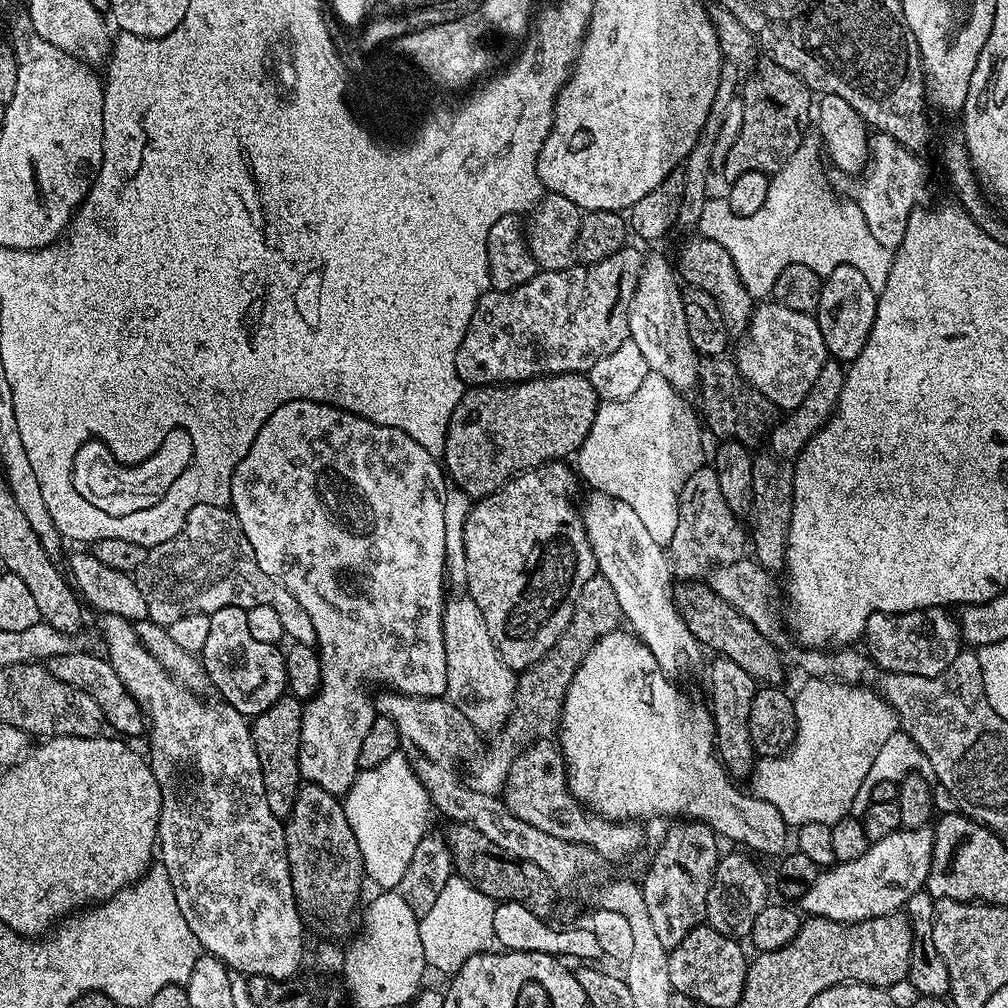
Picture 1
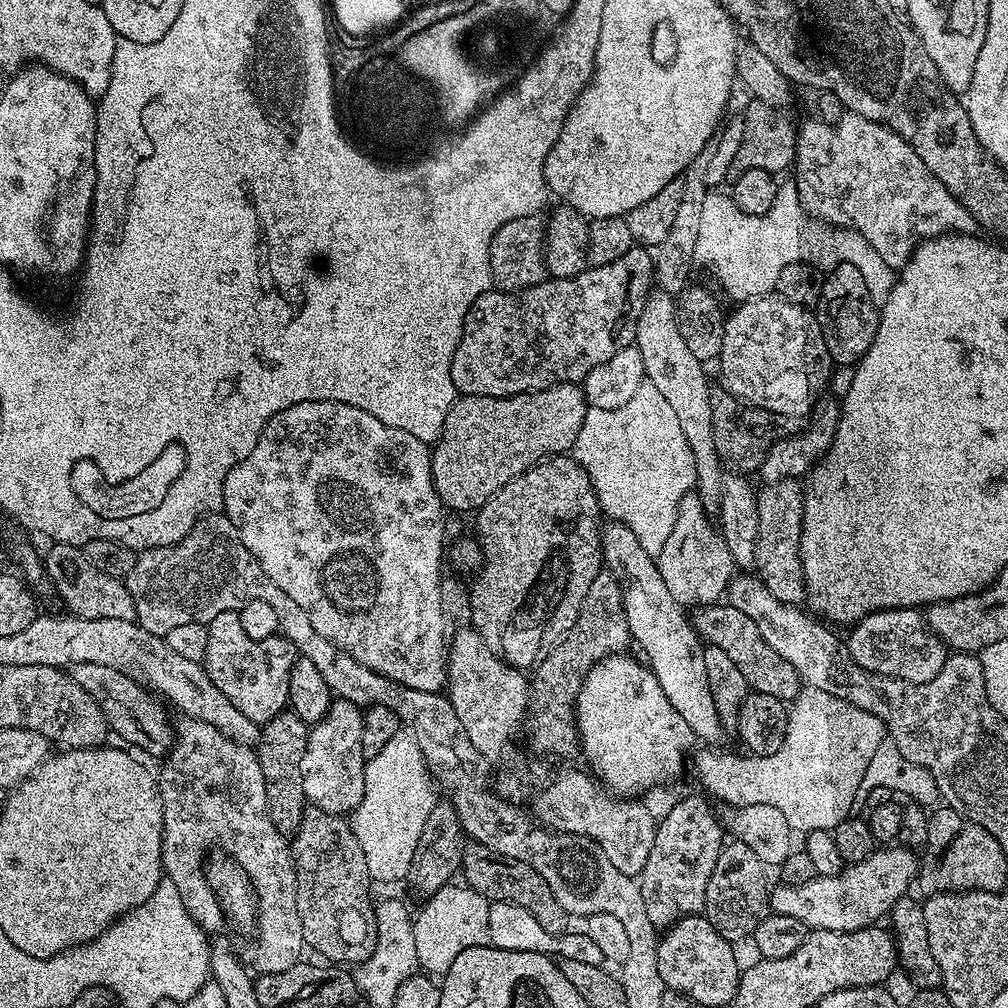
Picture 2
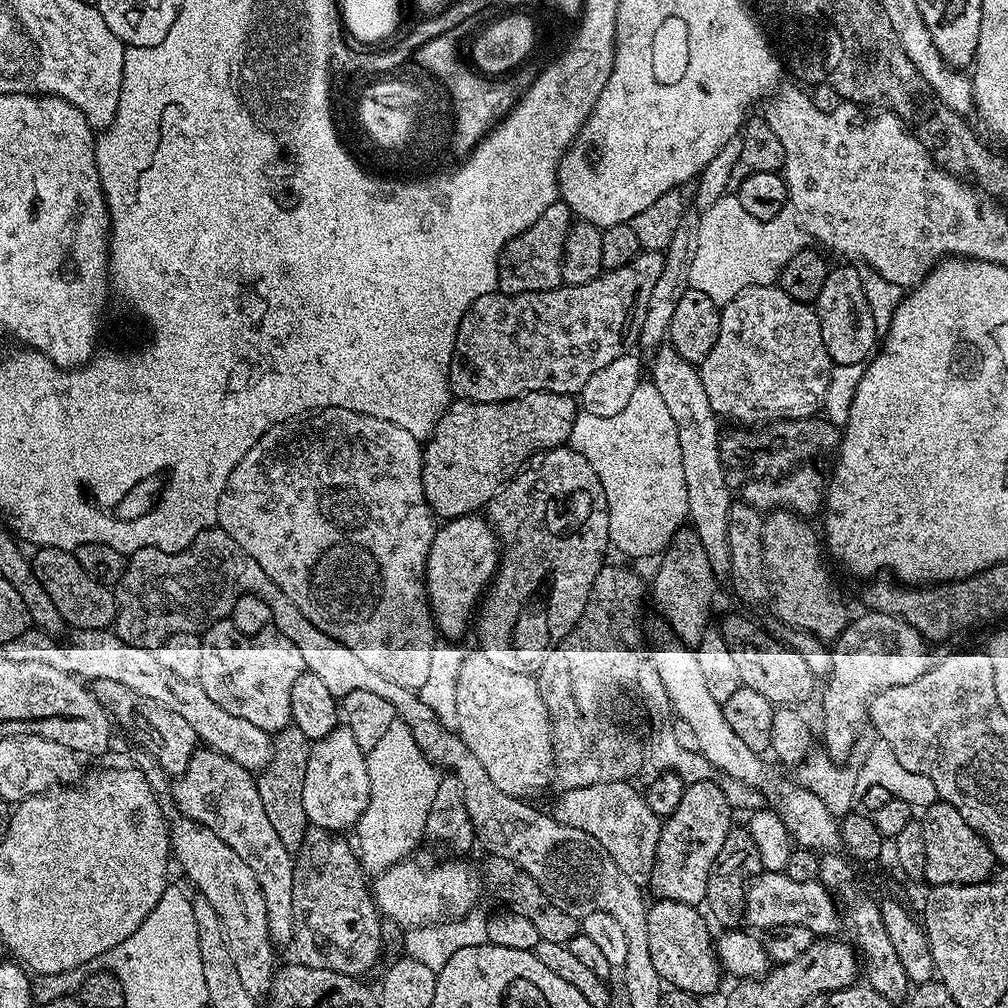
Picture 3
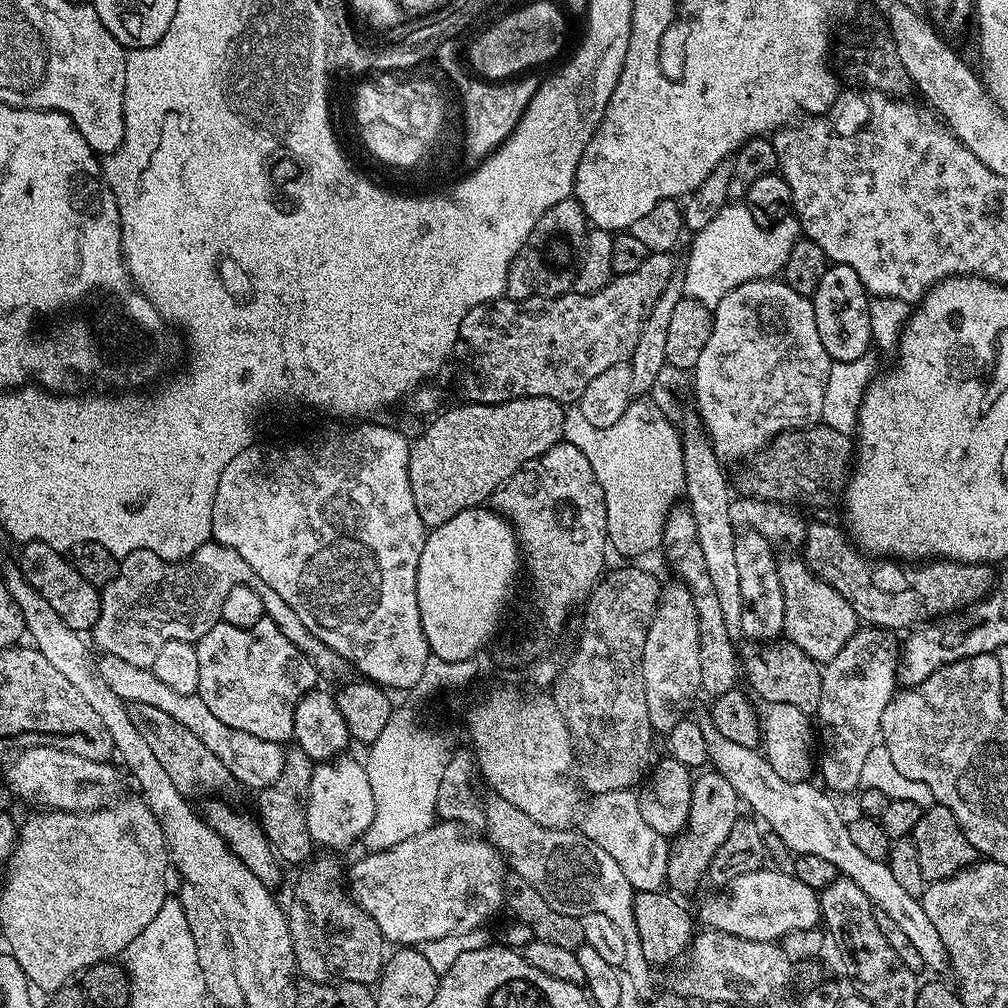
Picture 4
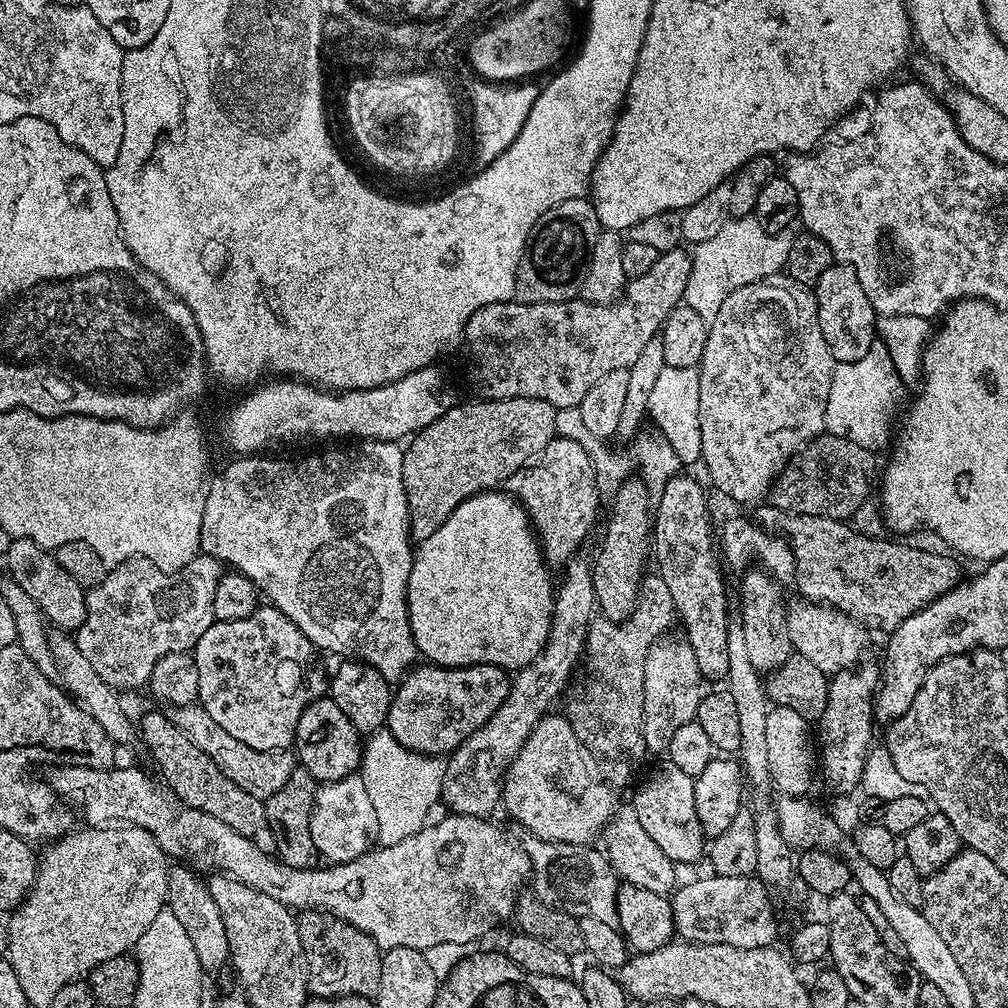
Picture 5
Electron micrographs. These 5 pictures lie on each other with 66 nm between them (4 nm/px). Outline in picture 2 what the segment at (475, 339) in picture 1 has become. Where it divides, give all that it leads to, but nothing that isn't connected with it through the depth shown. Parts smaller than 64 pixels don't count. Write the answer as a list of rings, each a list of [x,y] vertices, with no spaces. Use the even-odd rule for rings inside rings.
[[[633,246],[630,250],[626,250],[626,254],[622,258],[618,258],[614,262],[606,262],[606,266],[598,266],[597,268],[589,266],[574,278],[562,278],[561,280],[546,278],[540,284],[524,288],[520,292],[498,292],[495,290],[483,292],[474,302],[474,306],[470,306],[470,310],[464,319],[462,338],[454,350],[454,358],[450,366],[450,378],[454,378],[457,393],[460,396],[502,398],[503,396],[521,396],[527,392],[537,392],[543,388],[553,388],[556,384],[580,384],[586,378],[586,374],[590,374],[590,370],[594,370],[594,366],[602,366],[602,362],[614,358],[614,354],[618,354],[618,350],[633,347],[639,315],[642,314],[648,297],[653,292],[653,253],[644,246]]]

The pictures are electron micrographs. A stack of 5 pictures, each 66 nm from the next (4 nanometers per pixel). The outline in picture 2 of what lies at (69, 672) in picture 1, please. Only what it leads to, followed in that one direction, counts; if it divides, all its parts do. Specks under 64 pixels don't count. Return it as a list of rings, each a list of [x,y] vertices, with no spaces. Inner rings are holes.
[[[96,662],[73,664],[70,675],[86,694],[90,694],[90,698],[94,698],[94,702],[98,702],[98,710],[102,710],[113,737],[125,740],[120,741],[125,745],[133,744],[128,745],[133,749],[141,748],[145,757],[167,757],[174,743],[173,721],[168,721],[165,705],[141,681],[112,666],[98,666]]]

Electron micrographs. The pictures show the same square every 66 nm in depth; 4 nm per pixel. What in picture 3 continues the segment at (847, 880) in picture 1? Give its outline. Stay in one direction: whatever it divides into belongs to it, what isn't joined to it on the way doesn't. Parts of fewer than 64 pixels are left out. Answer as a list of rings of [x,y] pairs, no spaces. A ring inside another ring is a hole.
[[[761,871],[748,885],[744,896],[744,920],[752,923],[753,929],[767,930],[778,926],[806,926],[817,937],[828,938],[838,928],[838,904],[833,893],[819,880],[794,882],[783,872]]]

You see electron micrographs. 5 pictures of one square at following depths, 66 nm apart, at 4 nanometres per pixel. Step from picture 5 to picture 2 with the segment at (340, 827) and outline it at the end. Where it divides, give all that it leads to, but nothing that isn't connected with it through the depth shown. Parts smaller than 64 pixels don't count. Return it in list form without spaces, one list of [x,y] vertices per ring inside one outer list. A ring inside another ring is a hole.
[[[336,698],[327,714],[317,724],[311,725],[306,742],[306,758],[302,758],[302,790],[305,801],[311,807],[344,816],[352,814],[362,802],[366,761],[362,754],[363,721],[361,705]]]

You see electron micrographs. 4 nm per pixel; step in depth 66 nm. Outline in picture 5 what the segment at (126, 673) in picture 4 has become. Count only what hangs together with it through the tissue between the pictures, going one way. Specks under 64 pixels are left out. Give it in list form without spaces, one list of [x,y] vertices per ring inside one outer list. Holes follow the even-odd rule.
[[[199,703],[172,708],[170,715],[178,730],[182,730],[182,734],[186,734],[186,738],[190,738],[190,742],[202,750],[202,754],[209,756],[222,770],[222,774],[230,778],[230,782],[238,782],[238,786],[242,786],[246,794],[254,794],[254,798],[266,801],[278,794],[278,790],[286,786],[293,770],[298,767],[297,757],[291,751],[259,752],[246,746],[246,742],[238,742],[238,738],[233,738],[227,730],[222,730],[222,726],[218,726],[218,722],[214,722],[214,718],[210,718],[210,714],[206,714]]]

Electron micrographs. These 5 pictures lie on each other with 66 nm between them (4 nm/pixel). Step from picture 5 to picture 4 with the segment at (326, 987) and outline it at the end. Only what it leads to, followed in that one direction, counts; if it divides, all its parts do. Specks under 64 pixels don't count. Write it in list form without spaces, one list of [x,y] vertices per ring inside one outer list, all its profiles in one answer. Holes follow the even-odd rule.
[[[313,859],[303,869],[296,880],[296,889],[292,892],[292,905],[287,905],[290,938],[294,942],[294,954],[299,975],[305,981],[314,984],[334,984],[354,982],[355,984],[375,985],[384,971],[386,959],[386,941],[378,930],[374,918],[366,914],[347,891],[339,892],[336,887],[342,884],[342,872],[332,860]]]

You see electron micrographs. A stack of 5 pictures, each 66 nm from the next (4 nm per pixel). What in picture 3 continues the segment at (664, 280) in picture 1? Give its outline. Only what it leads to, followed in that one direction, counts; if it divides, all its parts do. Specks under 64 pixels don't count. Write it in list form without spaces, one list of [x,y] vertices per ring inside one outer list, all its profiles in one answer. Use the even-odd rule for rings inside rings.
[[[661,345],[653,355],[650,382],[665,400],[670,418],[678,430],[679,450],[682,453],[682,470],[686,479],[688,520],[696,537],[702,542],[704,553],[717,576],[731,573],[728,520],[732,505],[730,490],[726,487],[726,469],[721,462],[720,442],[722,431],[716,412],[706,398],[697,365],[686,362],[671,345]]]

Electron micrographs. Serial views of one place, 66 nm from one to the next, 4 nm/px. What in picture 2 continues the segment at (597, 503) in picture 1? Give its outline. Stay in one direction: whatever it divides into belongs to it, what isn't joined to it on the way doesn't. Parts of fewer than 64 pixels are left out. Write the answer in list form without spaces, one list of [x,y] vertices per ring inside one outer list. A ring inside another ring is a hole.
[[[608,522],[602,528],[602,564],[616,577],[624,592],[624,613],[631,639],[644,651],[643,659],[658,678],[658,686],[662,686],[670,706],[682,714],[697,741],[718,739],[722,725],[706,678],[702,641],[691,619],[684,616],[682,606],[666,590],[654,557],[642,550],[638,538],[627,526]]]

